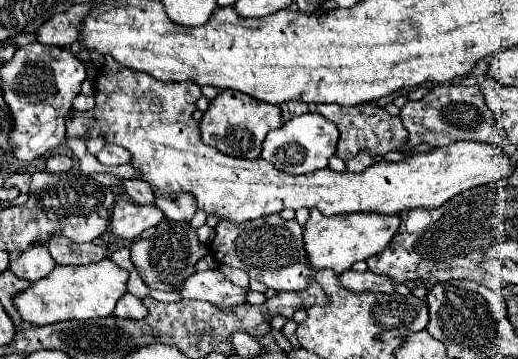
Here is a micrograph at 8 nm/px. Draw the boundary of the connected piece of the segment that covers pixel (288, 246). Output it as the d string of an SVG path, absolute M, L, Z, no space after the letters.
M281 214L247 220L245 224L219 220L215 228L215 240L209 244L209 248L219 264L239 268L247 272L249 278L255 278L277 292L307 288L309 278L313 276L313 268L309 268L309 260L303 248L303 228L295 218L283 220Z

